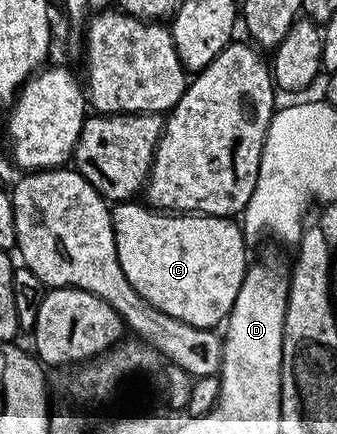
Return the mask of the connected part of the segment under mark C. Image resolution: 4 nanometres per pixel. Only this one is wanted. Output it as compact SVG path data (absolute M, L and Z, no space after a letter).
M120 202L112 208L112 229L118 250L118 262L130 286L138 290L146 303L170 314L170 318L199 328L215 329L216 324L223 325L232 312L234 298L238 298L244 274L250 267L249 245L246 243L243 227L235 219L226 216L165 214L143 203L136 203Z

